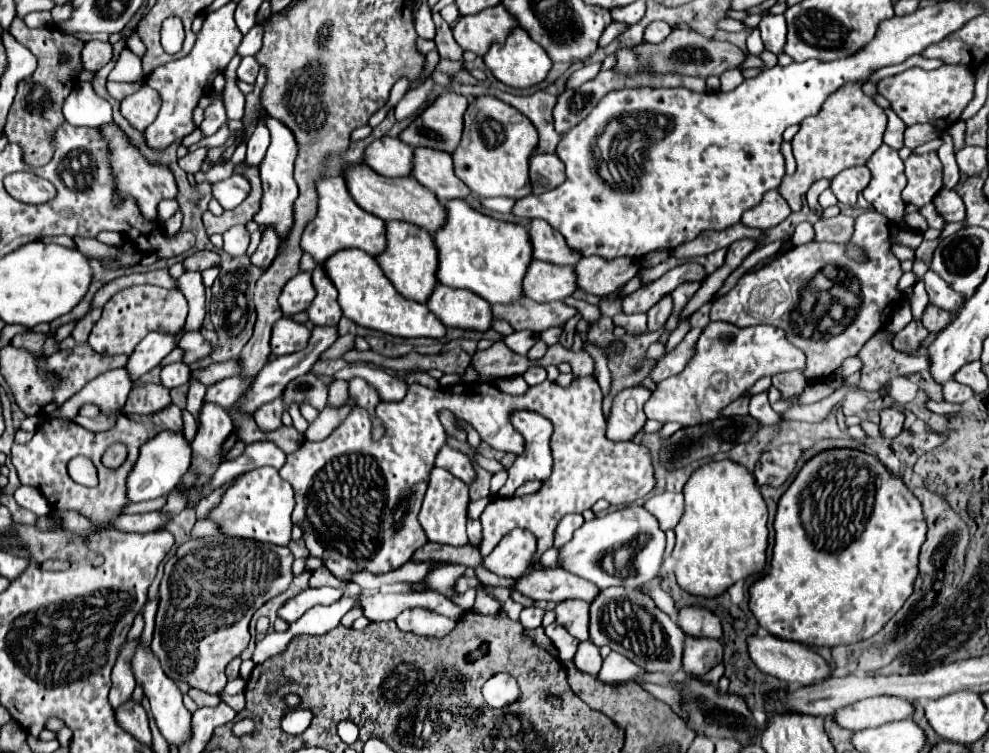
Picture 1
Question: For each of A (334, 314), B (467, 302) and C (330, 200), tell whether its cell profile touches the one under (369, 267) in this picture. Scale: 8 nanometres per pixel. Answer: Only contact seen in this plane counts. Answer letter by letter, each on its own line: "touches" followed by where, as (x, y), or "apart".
A: touches (335, 288)
B: touches (435, 315)
C: touches (349, 247)

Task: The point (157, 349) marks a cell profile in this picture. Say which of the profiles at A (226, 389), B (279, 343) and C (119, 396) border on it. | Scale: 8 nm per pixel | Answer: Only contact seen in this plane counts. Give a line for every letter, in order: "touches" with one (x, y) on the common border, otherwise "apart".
A: apart
B: apart
C: touches (128, 375)

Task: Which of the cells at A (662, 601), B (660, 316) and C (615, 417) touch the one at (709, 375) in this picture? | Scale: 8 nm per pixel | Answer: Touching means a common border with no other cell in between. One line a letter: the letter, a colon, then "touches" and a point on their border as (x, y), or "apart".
A: apart
B: apart
C: touches (644, 404)

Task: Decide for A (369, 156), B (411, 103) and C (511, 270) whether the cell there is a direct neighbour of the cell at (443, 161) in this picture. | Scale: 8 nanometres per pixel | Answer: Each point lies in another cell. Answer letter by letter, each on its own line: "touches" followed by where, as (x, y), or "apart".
A: touches (411, 160)
B: apart
C: touches (454, 198)

